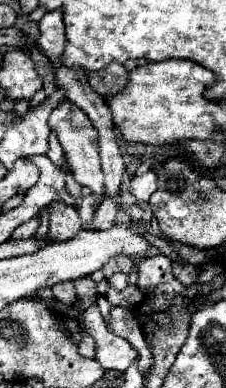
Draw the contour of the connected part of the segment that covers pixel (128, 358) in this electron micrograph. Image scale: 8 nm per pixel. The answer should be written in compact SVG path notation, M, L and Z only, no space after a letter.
M91 305L83 311L83 323L91 323L91 337L97 343L95 359L101 363L103 369L125 371L131 363L139 359L137 349L133 349L125 339L115 337L107 331L103 315L97 305Z

